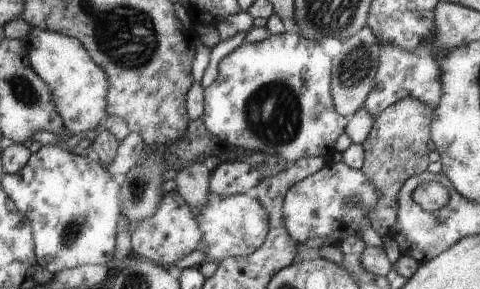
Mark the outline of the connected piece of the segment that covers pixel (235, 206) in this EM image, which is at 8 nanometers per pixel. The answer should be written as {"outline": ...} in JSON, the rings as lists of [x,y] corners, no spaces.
{"outline":[[[208,192],[209,202],[201,209],[194,209],[203,232],[200,248],[207,254],[209,264],[217,265],[227,258],[247,257],[256,253],[269,236],[270,218],[267,210],[258,199],[247,195],[221,197]]]}

